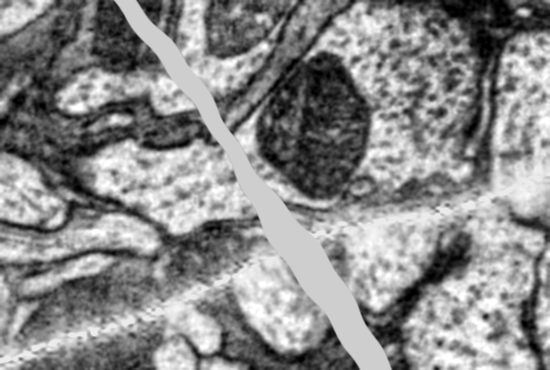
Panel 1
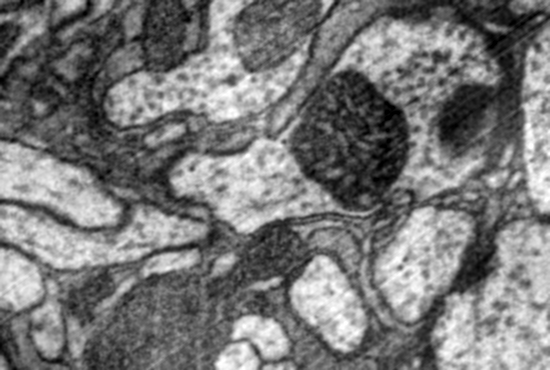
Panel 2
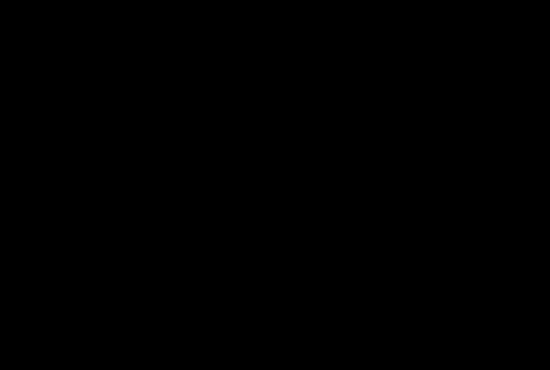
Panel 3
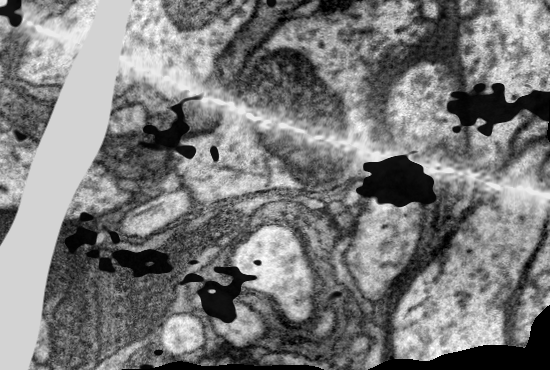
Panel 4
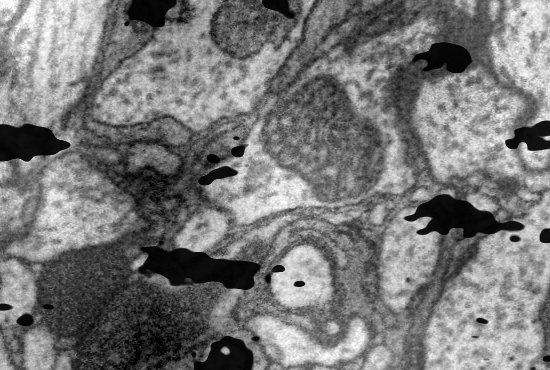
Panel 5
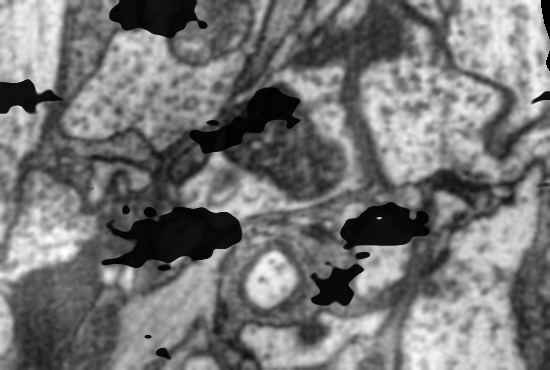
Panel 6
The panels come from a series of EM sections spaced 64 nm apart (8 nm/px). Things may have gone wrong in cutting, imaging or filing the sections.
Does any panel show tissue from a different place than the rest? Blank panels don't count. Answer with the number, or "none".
none

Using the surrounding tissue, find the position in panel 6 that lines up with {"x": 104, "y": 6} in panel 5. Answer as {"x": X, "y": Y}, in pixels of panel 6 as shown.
{"x": 60, "y": 24}

